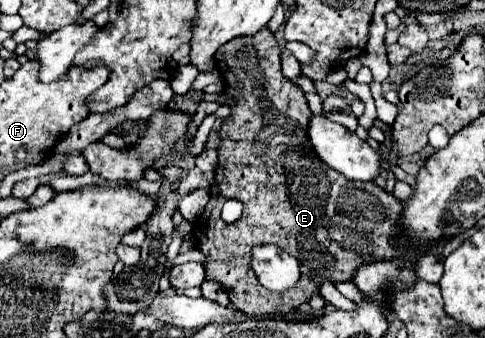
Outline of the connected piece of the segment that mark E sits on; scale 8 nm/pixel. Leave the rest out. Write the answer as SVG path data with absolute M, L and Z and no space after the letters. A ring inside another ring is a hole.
M262 27L250 37L234 37L226 45L218 47L214 59L226 79L226 97L220 99L220 103L230 105L232 113L224 119L220 131L220 165L210 187L210 201L192 229L198 249L208 255L208 263L204 265L206 279L220 281L230 291L230 301L236 309L258 317L278 317L288 315L302 303L308 303L312 297L320 295L322 283L350 281L358 267L376 261L392 261L398 257L398 247L392 241L404 233L402 201L378 187L374 181L346 181L346 177L326 169L326 165L322 165L322 161L310 153L310 143L306 145L306 125L312 113L308 109L304 91L280 71L280 47L274 33L268 27ZM228 199L240 199L244 203L242 217L236 223L224 223L220 217L222 205ZM268 243L282 247L300 263L302 277L298 285L286 293L270 293L260 285L252 269L252 249L256 245Z

